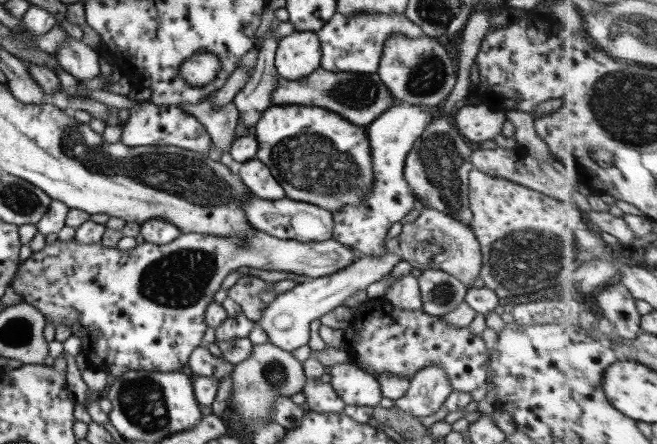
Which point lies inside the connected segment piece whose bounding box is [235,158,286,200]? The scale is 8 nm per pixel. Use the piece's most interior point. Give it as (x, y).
(254, 174)

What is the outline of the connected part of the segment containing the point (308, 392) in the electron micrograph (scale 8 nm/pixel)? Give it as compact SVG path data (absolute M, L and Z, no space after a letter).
M318 379L305 381L301 393L306 397L310 411L320 414L343 413L345 403L340 399L331 384L324 384Z

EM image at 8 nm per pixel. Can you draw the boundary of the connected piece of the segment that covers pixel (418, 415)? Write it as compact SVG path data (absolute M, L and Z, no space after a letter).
M428 364L409 382L409 390L391 402L399 411L426 423L444 413L445 400L453 392L444 368Z

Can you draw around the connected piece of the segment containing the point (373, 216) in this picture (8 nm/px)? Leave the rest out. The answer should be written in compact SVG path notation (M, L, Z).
M402 103L392 106L382 112L376 120L366 126L369 135L370 150L372 152L372 168L375 183L366 199L360 205L344 205L342 209L332 211L334 232L332 239L352 249L358 249L364 255L384 255L386 253L385 238L388 229L394 222L400 222L404 216L414 210L417 198L412 187L404 179L403 170L408 151L416 139L432 121L431 107L422 104Z

